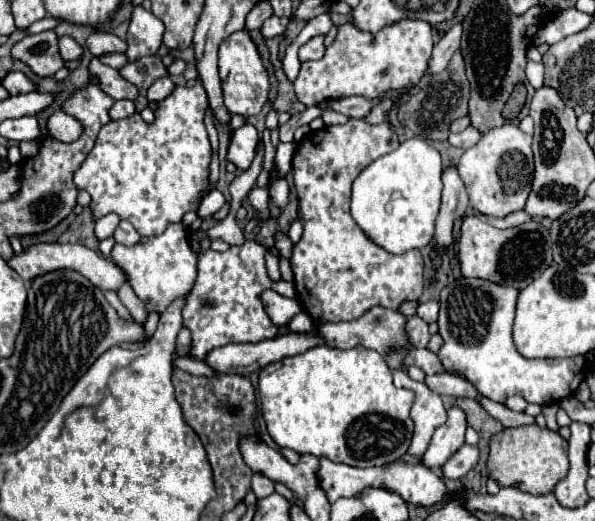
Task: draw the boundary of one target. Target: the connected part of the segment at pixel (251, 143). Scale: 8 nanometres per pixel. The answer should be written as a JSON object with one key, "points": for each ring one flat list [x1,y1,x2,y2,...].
{"points":[[244,124,242,128,234,130,228,152,226,152,226,160,236,164,238,170,248,170,255,157,258,142,259,136,256,128,250,124]]}

